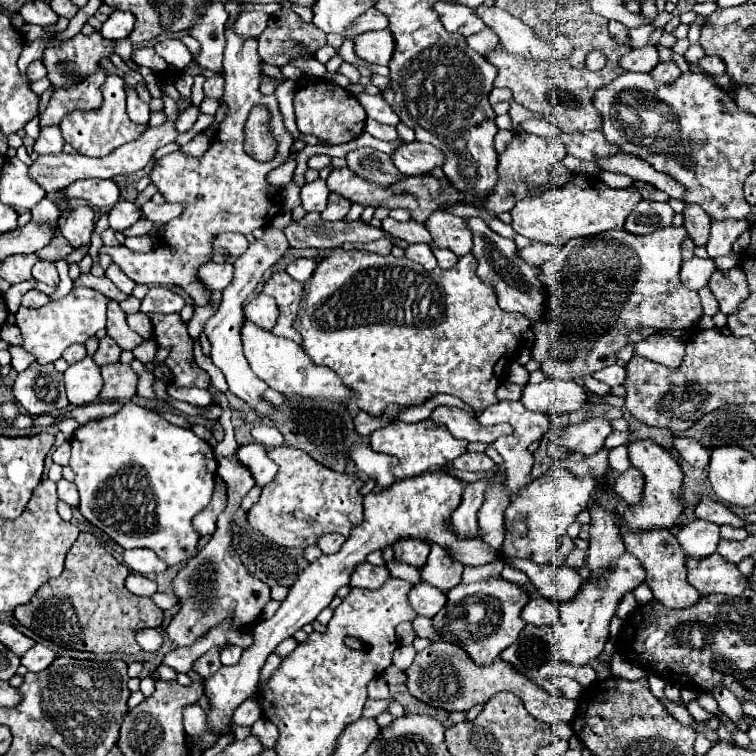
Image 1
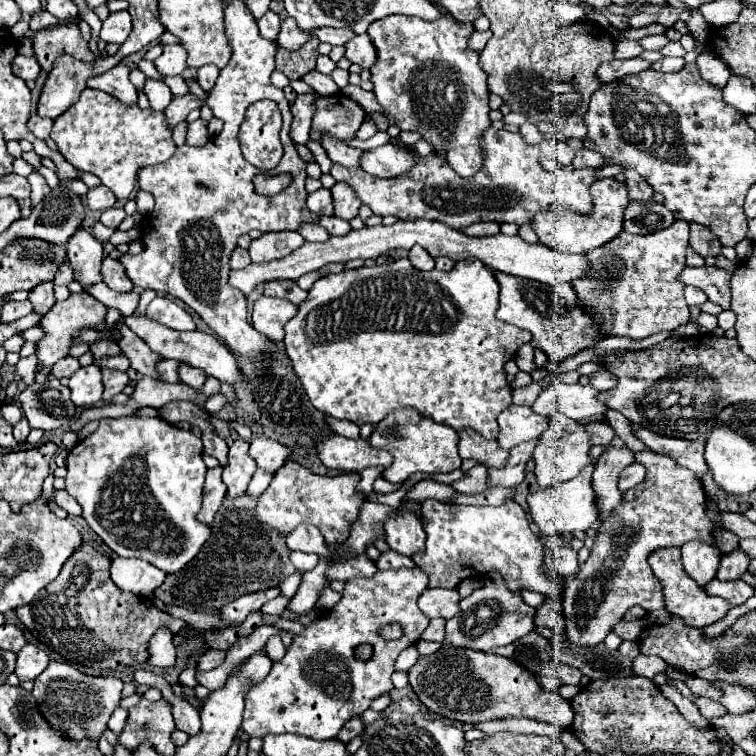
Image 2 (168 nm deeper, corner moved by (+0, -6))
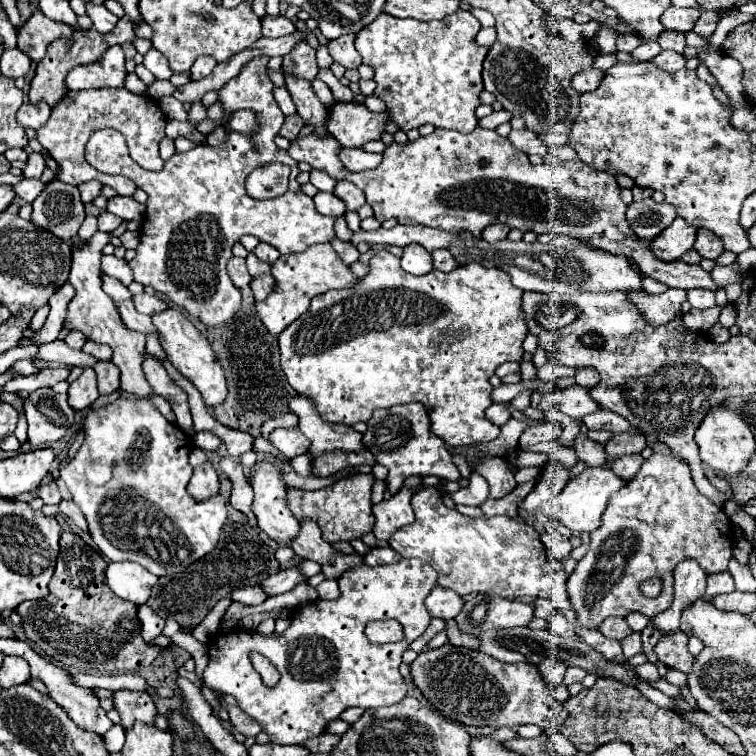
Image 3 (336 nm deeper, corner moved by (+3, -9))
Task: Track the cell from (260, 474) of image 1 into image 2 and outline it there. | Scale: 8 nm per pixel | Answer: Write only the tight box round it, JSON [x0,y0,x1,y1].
[249,438,289,474]

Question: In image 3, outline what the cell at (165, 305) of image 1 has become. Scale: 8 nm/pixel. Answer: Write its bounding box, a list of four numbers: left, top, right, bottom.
[152,309,228,407]

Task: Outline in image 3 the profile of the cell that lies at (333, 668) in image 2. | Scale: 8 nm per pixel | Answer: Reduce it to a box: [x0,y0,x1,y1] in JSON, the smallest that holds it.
[204,559,438,745]

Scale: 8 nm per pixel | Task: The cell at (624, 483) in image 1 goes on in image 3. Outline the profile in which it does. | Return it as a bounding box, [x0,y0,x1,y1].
[610,453,642,479]

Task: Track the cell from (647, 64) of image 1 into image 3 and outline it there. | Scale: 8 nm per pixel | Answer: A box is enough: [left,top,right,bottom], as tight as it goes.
[572,69,604,93]

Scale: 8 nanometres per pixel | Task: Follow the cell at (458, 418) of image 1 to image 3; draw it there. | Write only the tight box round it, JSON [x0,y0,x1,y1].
[476,457,518,499]

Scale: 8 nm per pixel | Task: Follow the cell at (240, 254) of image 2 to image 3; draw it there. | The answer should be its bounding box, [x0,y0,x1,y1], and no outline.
[228,257,252,289]

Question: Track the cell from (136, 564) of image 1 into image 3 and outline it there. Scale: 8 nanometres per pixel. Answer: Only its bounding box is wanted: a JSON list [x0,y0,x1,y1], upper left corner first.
[106,563,158,605]

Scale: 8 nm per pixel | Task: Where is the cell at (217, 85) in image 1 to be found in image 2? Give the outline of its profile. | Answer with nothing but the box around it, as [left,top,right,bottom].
[197,66,219,92]

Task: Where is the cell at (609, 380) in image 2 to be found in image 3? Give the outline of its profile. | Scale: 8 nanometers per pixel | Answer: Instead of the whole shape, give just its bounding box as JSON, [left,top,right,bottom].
[574,369,598,387]

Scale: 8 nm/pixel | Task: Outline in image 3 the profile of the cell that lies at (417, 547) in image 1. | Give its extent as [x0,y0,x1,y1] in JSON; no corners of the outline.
[372,487,414,543]

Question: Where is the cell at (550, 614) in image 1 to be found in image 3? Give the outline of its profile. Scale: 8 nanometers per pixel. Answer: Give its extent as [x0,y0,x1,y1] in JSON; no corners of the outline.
[548,611,580,639]

